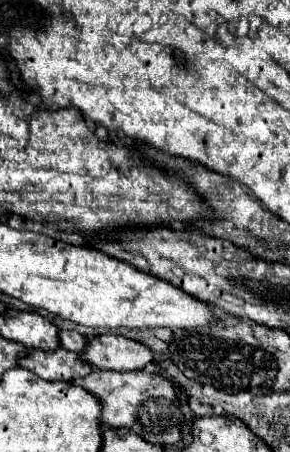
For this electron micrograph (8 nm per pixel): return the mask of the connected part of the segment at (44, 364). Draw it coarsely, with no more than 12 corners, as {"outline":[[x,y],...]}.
{"outline":[[30,349],[20,367],[46,381],[70,381],[86,365],[68,349]]}

